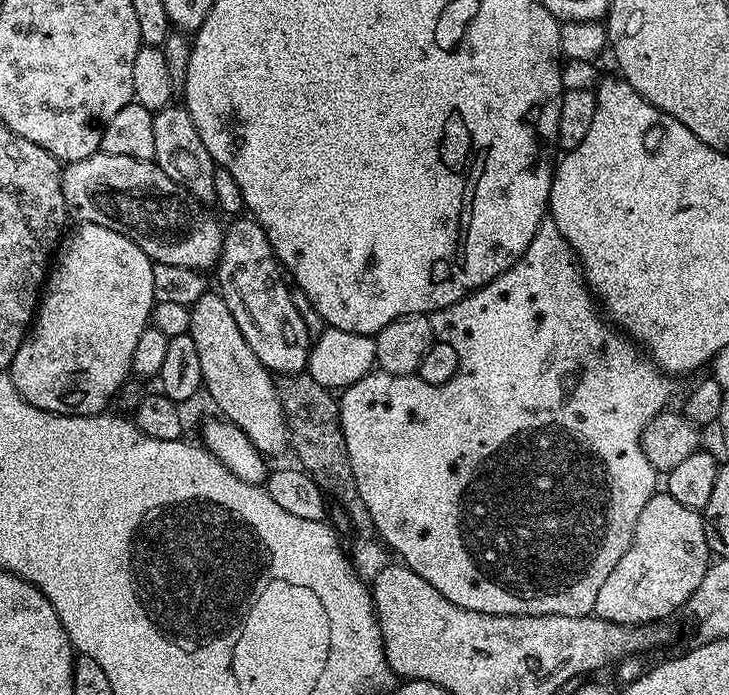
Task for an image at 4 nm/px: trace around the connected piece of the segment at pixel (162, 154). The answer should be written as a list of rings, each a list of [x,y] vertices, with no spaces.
[[[169,106],[155,113],[152,121],[156,165],[195,200],[205,206],[211,205],[214,201],[214,174],[218,165],[213,162],[210,150],[206,150],[206,142],[202,142],[202,134],[198,134],[198,126],[194,126],[194,118],[190,118],[188,109],[183,106]]]

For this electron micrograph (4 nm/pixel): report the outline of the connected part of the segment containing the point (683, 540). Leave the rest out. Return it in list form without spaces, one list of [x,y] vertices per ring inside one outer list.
[[[657,491],[642,506],[626,554],[598,590],[595,615],[615,624],[664,622],[671,612],[685,607],[698,590],[710,563],[704,517],[697,509],[682,506],[667,491]]]

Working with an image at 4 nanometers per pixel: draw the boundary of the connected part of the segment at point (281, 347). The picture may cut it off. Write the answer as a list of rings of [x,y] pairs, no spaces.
[[[236,218],[225,227],[220,261],[215,266],[214,275],[216,275],[217,282],[220,283],[219,295],[223,296],[226,306],[230,306],[230,314],[234,314],[234,322],[238,322],[238,330],[242,330],[242,338],[246,338],[246,342],[250,342],[250,350],[254,350],[254,354],[258,354],[258,358],[265,364],[268,371],[273,374],[279,374],[279,372],[303,373],[308,366],[310,349],[308,324],[304,321],[299,306],[292,301],[293,289],[290,287],[289,281],[282,275],[281,265],[276,259],[276,251],[270,246],[270,242],[257,220]]]

